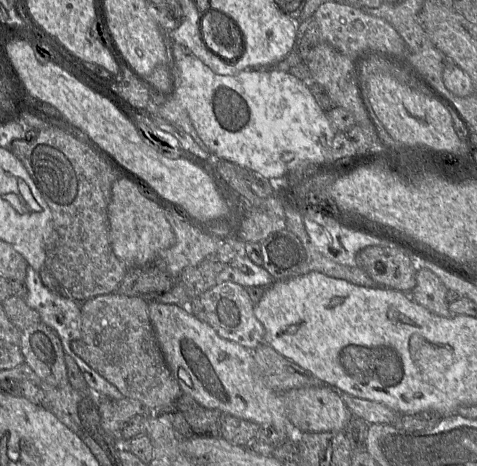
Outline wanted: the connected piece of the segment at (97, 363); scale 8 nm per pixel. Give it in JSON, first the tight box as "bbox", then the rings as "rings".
{"bbox":[71,292,182,409],"rings":[[[117,292],[110,294],[98,295],[94,298],[86,300],[80,304],[81,310],[81,331],[82,331],[82,340],[73,341],[71,344],[72,350],[81,357],[89,366],[91,366],[95,371],[97,371],[102,377],[104,377],[109,383],[114,385],[124,397],[132,398],[138,400],[143,404],[146,409],[155,409],[157,407],[166,406],[172,404],[176,399],[182,394],[182,390],[178,382],[174,379],[171,374],[171,371],[166,364],[164,356],[161,352],[160,346],[156,339],[150,317],[148,314],[148,301],[141,299],[139,297],[132,297],[122,295]]]}

